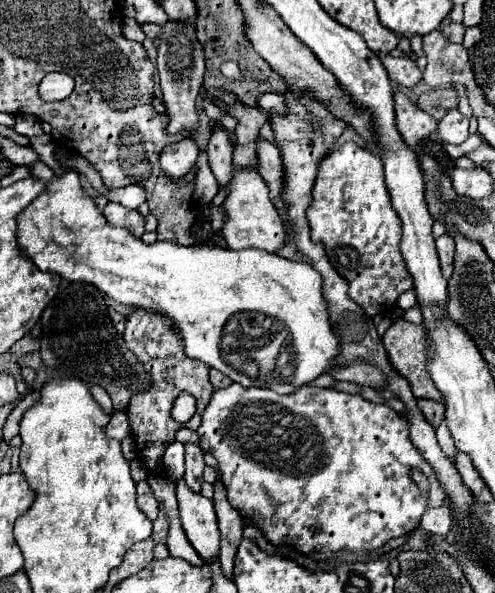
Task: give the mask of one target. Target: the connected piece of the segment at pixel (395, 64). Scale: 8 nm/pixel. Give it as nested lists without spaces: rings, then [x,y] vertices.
[[[379,54],[391,82],[405,86],[405,88],[413,88],[419,80],[421,80],[421,72],[415,64],[413,58],[393,58],[391,54]]]

